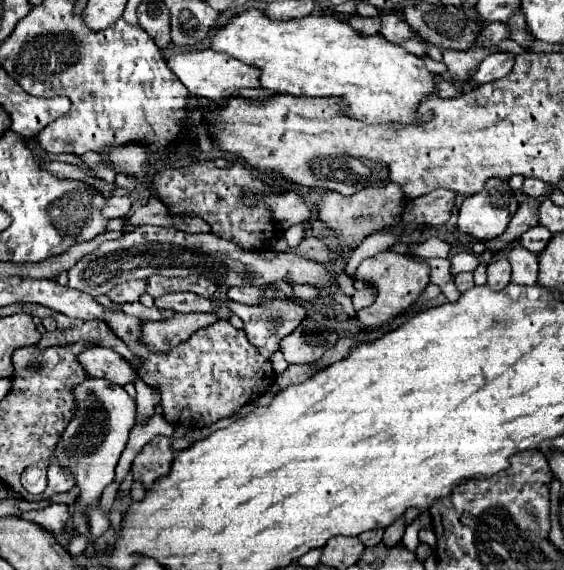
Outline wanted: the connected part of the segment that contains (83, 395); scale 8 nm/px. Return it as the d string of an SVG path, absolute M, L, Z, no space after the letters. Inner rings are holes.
M86 378L72 390L72 394L76 400L76 412L56 444L54 456L50 460L56 460L74 476L80 490L78 508L82 518L88 522L88 510L98 506L102 490L114 480L114 468L136 422L136 402L122 386L106 378Z

